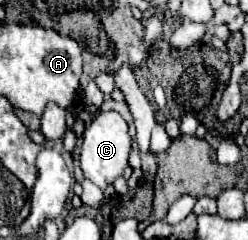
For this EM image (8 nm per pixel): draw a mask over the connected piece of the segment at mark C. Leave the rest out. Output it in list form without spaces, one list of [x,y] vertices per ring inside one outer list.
[[[102,112],[96,120],[92,120],[92,124],[84,132],[82,152],[78,158],[84,178],[104,190],[118,176],[122,176],[124,168],[128,166],[128,152],[130,152],[130,136],[128,136],[126,122],[118,112]]]

